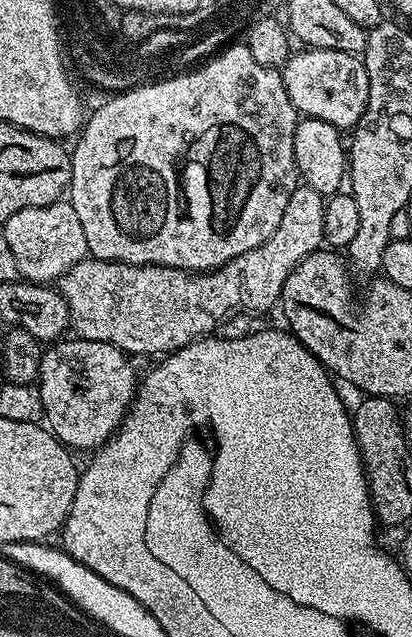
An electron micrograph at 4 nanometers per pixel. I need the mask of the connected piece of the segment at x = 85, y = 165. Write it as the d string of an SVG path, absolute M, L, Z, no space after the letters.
M237 43L228 44L222 50L224 53L217 54L212 61L204 60L190 71L167 75L162 80L138 85L135 89L124 88L108 96L108 101L92 117L90 114L86 118L77 137L79 142L75 149L70 150L69 200L73 211L77 211L77 219L81 219L81 228L85 230L85 243L90 256L102 261L124 261L130 265L164 265L174 269L186 269L192 273L206 273L237 259L237 255L245 255L245 251L253 251L253 247L261 247L261 243L265 243L265 239L269 239L273 231L277 231L285 215L285 207L289 207L289 199L301 181L295 162L295 132L301 117L296 113L285 91L282 72L261 67L261 63L257 63L257 59L249 55L246 44L235 44Z

